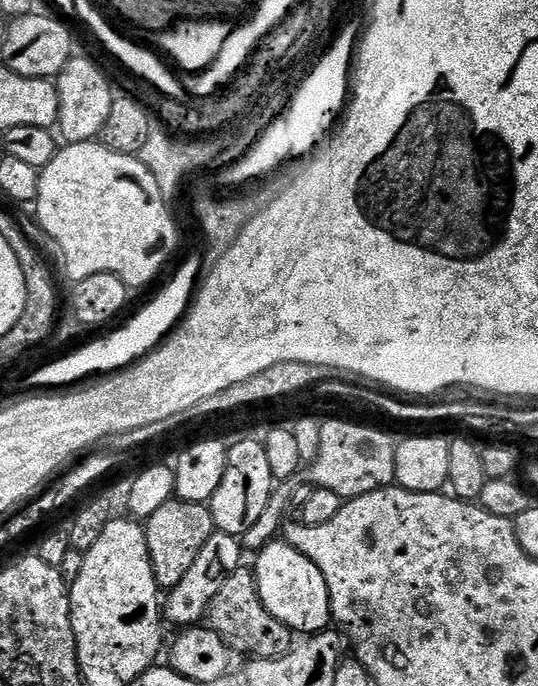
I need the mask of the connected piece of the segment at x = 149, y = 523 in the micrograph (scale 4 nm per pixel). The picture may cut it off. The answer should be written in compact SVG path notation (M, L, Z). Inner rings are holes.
M173 498L166 502L166 506L154 510L154 514L147 517L144 533L157 588L169 590L178 586L178 582L182 581L190 566L194 565L198 552L202 546L205 546L206 540L210 538L213 531L208 504L195 504Z

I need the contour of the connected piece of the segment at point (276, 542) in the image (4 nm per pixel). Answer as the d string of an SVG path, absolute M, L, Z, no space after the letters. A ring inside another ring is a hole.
M276 538L255 553L254 575L259 597L270 614L274 615L293 633L309 636L325 631L331 623L329 590L322 572L298 550L287 547L283 539Z

